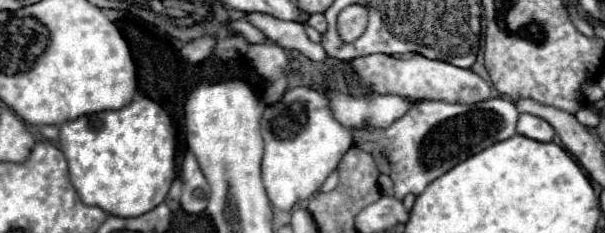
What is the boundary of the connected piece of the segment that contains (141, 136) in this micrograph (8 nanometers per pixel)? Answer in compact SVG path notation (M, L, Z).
M136 97L118 111L102 111L68 121L60 127L59 148L64 151L70 171L70 181L86 205L96 205L110 215L140 217L160 205L176 177L177 133L168 113L148 97Z

